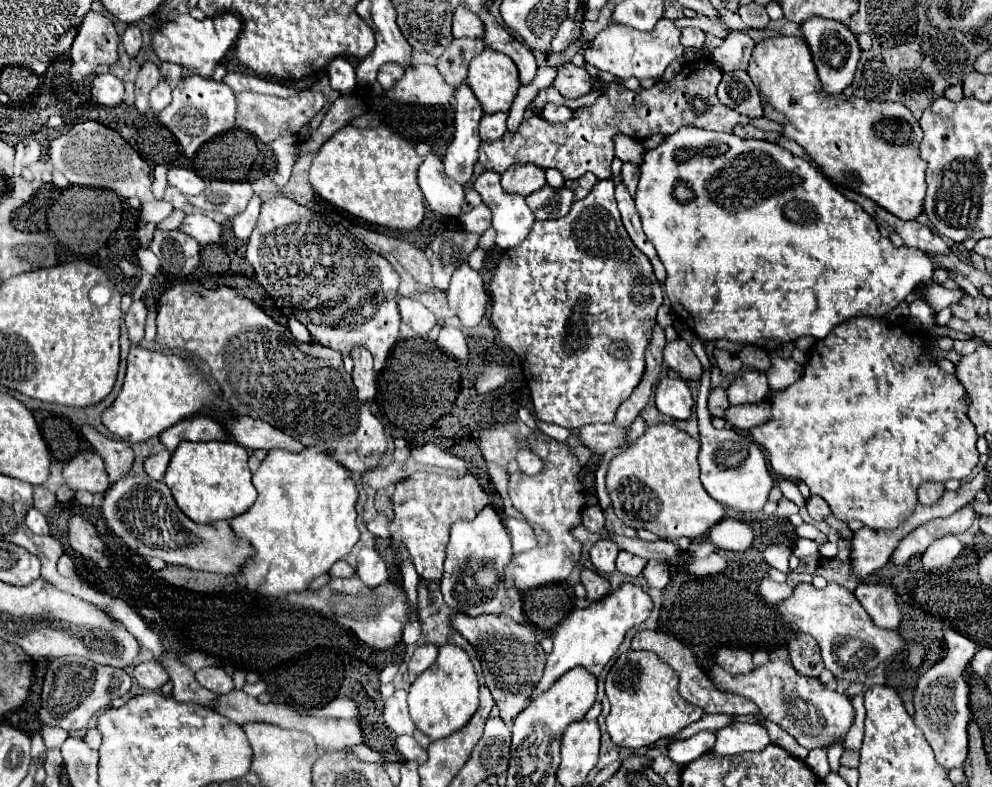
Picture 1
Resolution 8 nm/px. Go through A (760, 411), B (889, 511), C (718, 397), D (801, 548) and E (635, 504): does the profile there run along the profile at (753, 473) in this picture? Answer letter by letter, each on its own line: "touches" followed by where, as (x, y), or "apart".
A: touches (736, 429)
B: touches (756, 443)
C: touches (706, 403)
D: apart
E: touches (700, 479)

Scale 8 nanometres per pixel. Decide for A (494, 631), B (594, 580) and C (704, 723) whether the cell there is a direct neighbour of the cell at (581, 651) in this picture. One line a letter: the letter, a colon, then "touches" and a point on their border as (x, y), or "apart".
A: touches (540, 677)
B: touches (601, 597)
C: apart

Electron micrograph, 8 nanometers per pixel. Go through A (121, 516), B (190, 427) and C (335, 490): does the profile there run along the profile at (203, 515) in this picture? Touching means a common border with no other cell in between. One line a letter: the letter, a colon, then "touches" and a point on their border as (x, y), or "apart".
A: touches (185, 513)
B: touches (200, 441)
C: touches (253, 502)

